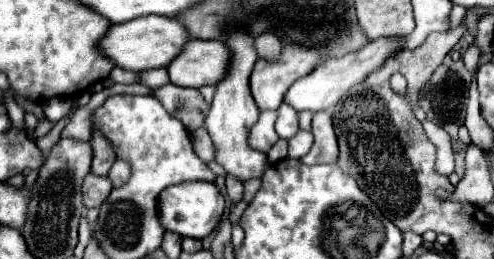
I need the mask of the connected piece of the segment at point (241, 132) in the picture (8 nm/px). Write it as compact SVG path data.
M227 36L225 44L231 48L233 60L227 78L217 84L213 104L205 120L205 128L211 134L213 144L217 148L215 160L225 168L227 174L235 176L239 182L247 182L251 178L261 178L267 164L267 154L253 150L247 142L247 134L259 118L259 108L249 90L249 74L257 62L257 52L253 48L253 36Z

